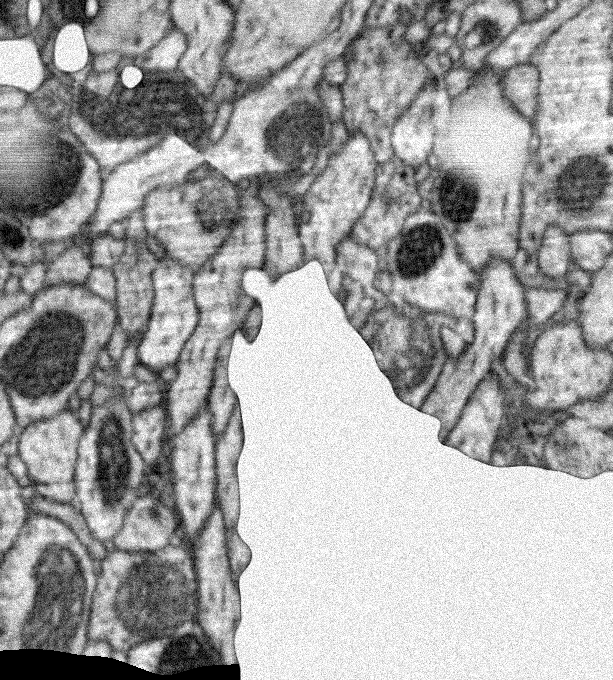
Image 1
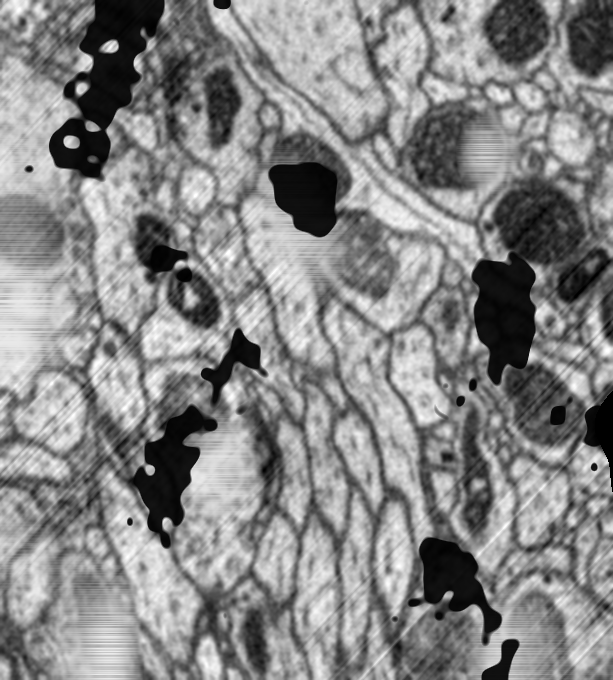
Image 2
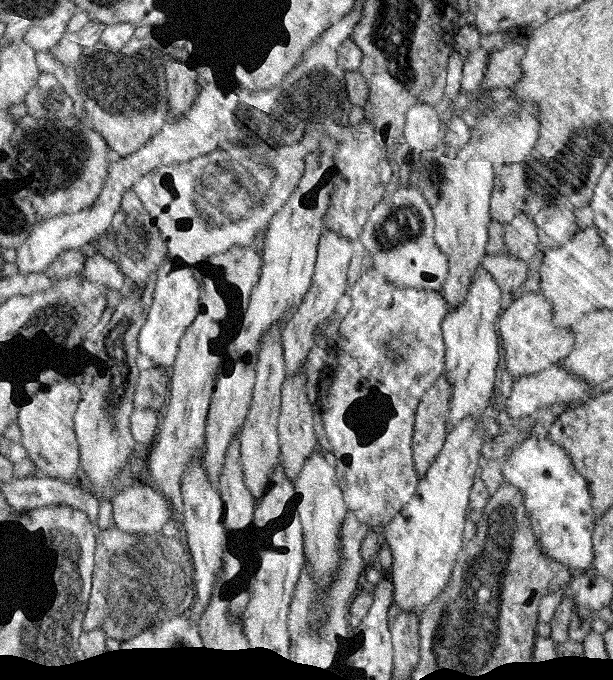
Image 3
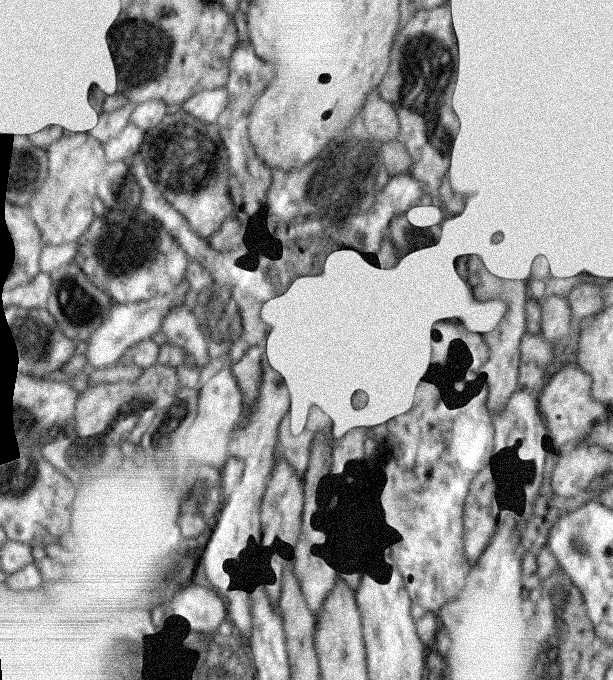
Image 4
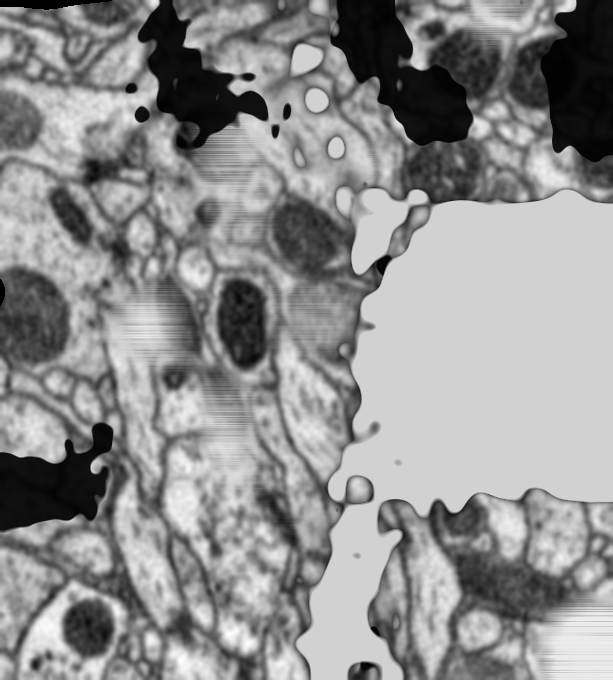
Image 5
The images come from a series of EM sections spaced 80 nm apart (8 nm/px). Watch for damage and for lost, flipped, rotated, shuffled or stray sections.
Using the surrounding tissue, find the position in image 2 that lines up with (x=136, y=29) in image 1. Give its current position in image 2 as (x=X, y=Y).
(x=468, y=61)

